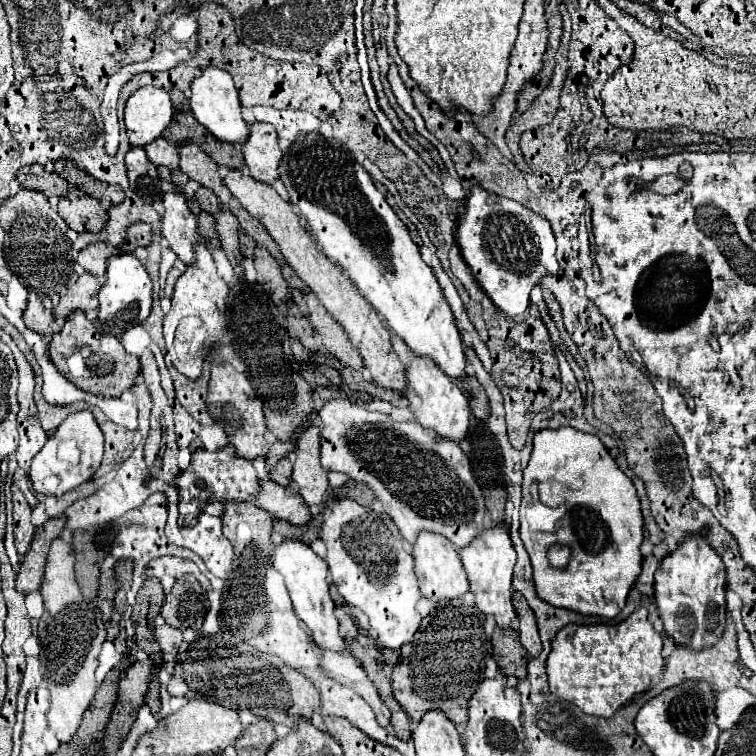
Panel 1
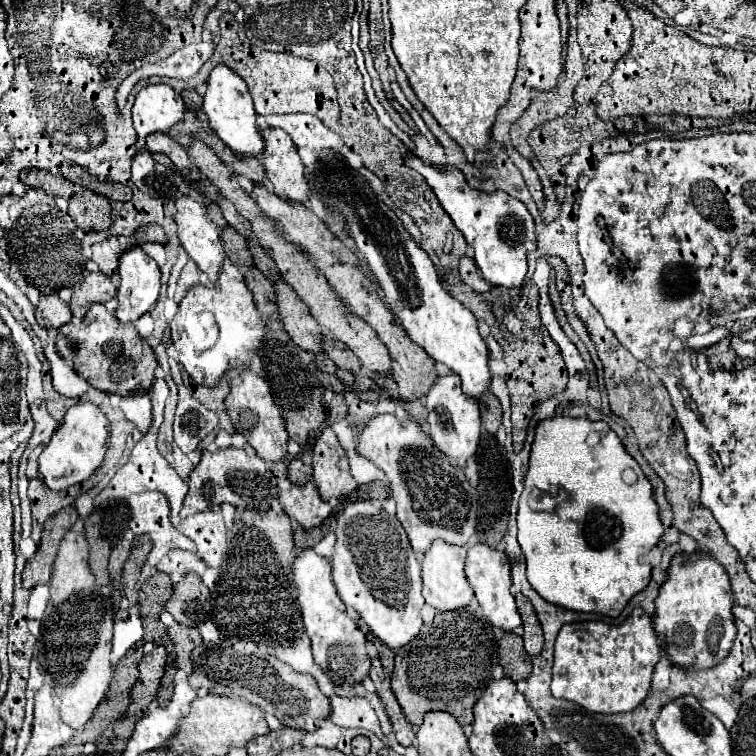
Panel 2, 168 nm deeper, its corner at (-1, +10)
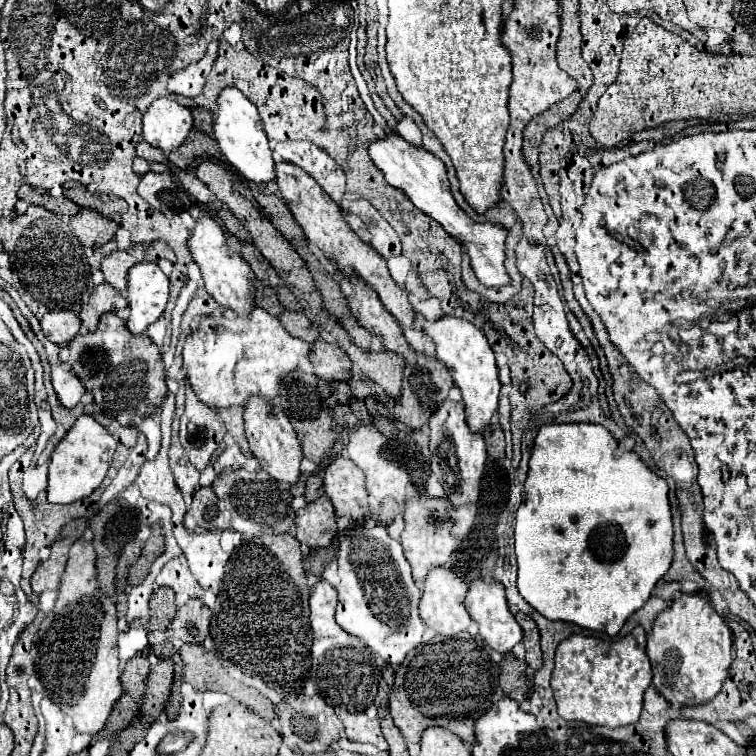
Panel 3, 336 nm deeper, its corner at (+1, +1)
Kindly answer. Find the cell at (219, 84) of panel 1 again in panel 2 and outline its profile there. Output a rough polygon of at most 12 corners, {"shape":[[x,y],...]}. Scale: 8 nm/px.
{"shape":[[224,64],[202,110],[234,152],[262,152],[248,86]]}

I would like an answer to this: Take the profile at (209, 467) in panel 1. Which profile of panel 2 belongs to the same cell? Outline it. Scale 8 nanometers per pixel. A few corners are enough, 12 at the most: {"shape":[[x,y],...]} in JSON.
{"shape":[[252,446],[204,450],[180,516],[270,508],[278,486]]}

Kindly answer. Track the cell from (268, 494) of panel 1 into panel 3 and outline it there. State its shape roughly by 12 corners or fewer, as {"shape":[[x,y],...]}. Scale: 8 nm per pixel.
{"shape":[[328,497],[296,513],[296,539],[328,547],[336,513]]}

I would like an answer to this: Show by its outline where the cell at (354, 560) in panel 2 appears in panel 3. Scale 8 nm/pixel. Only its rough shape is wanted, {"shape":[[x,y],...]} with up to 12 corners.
{"shape":[[338,541],[336,623],[386,663],[422,643],[400,541]]}

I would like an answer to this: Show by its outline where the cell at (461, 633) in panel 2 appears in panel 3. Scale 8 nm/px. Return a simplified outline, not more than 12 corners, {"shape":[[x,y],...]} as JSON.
{"shape":[[476,637],[406,655],[390,713],[404,739],[428,727],[474,743],[500,667]]}

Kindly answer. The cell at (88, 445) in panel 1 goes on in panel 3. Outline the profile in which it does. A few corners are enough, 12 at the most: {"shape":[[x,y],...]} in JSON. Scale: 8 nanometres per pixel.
{"shape":[[82,415],[52,453],[48,501],[88,497],[116,441]]}

